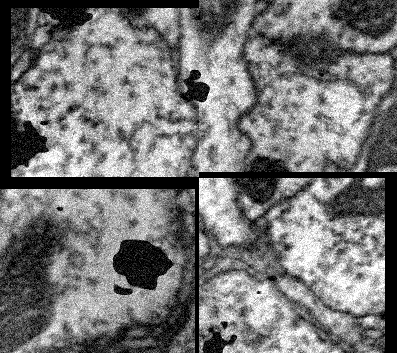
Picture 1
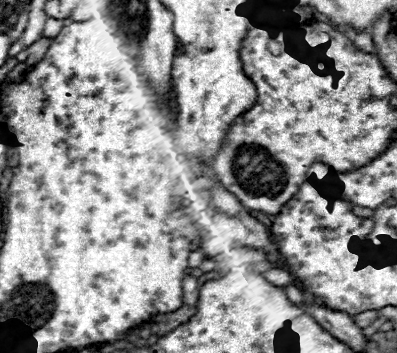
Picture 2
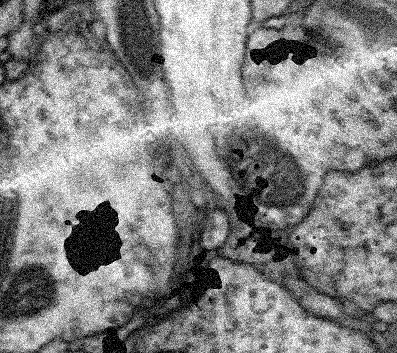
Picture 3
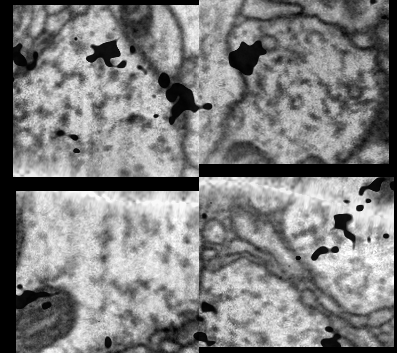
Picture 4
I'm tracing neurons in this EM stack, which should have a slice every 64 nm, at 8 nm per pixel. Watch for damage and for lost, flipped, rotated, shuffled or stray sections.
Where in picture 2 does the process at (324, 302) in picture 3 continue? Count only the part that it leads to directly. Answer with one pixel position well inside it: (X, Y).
(341, 325)

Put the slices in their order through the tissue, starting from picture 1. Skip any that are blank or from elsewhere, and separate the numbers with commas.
1, 4, 2, 3

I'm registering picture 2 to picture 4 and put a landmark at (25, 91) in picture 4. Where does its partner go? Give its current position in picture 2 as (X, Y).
(24, 95)

